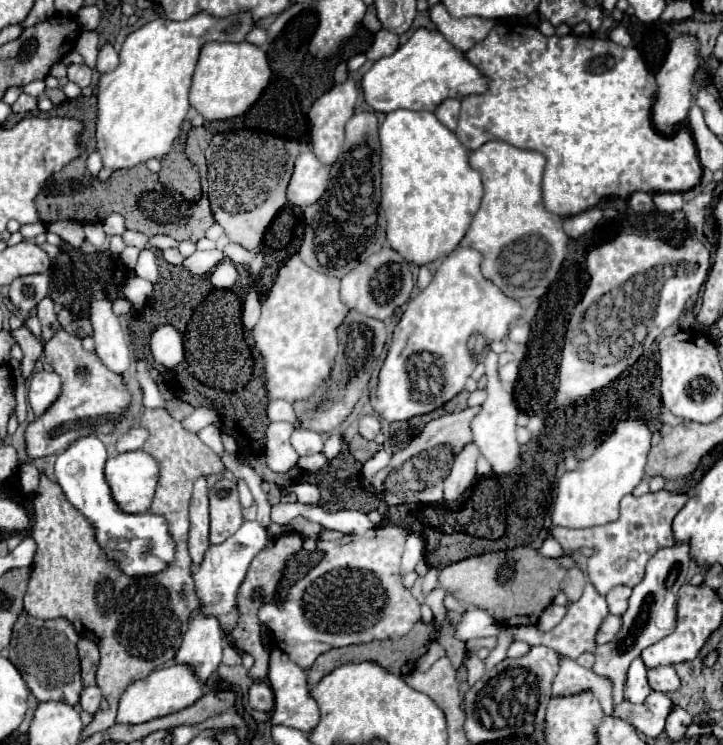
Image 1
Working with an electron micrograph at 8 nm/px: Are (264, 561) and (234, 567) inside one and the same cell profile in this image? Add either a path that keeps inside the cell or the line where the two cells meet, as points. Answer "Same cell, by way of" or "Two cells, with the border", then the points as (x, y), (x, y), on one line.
Two cells, with the border (227, 634), (231, 632), (238, 620), (236, 595), (246, 576), (248, 567), (254, 560), (254, 557), (267, 547), (271, 539)

